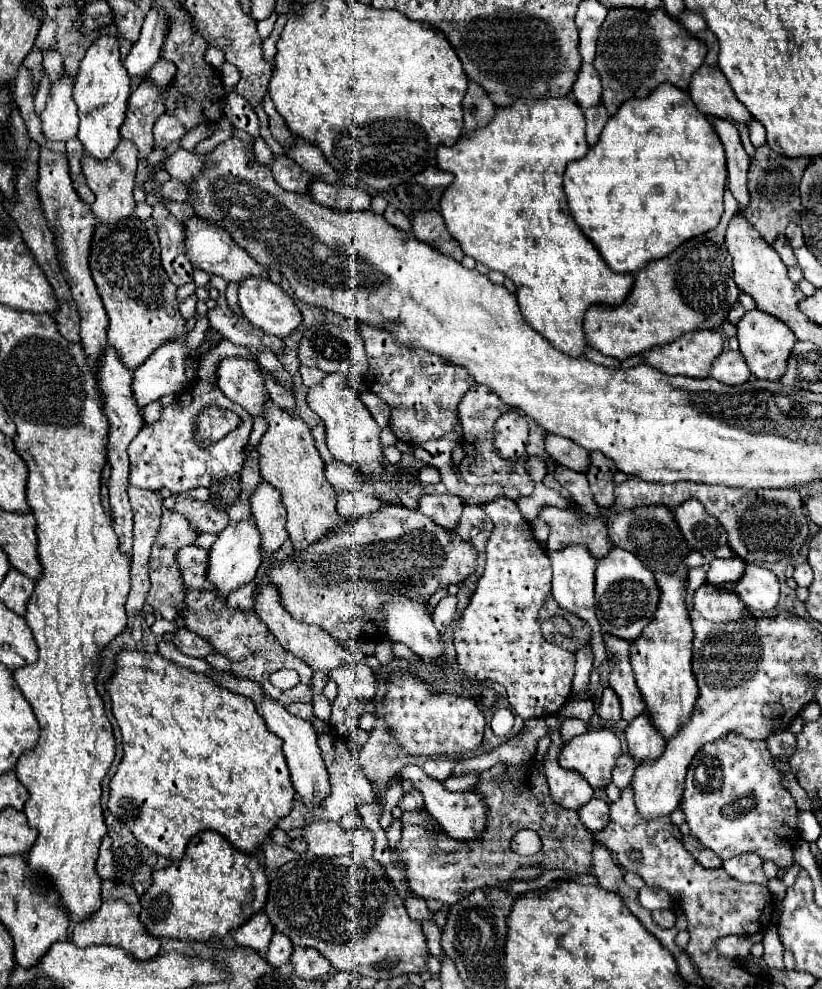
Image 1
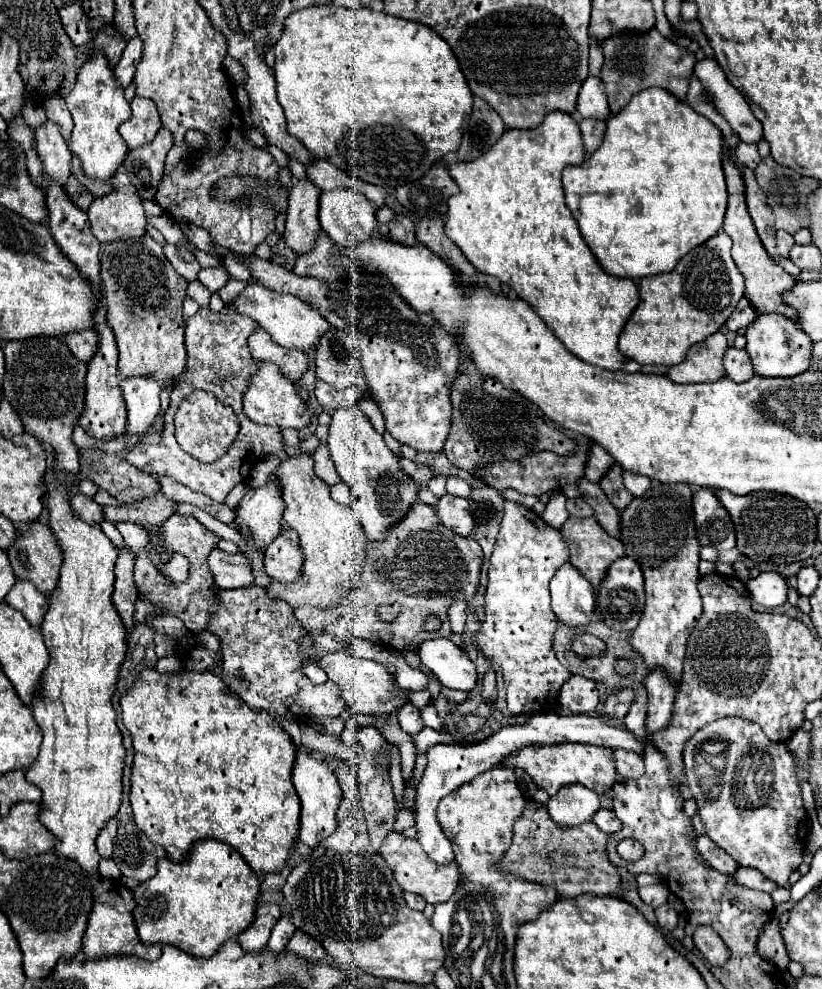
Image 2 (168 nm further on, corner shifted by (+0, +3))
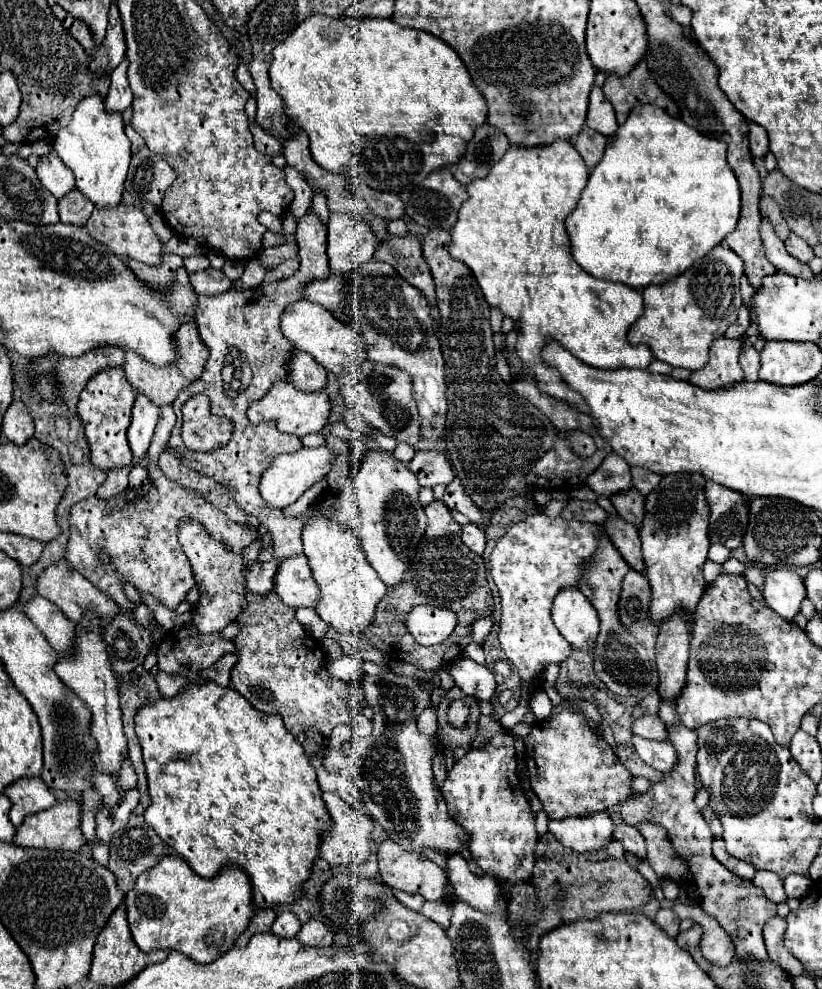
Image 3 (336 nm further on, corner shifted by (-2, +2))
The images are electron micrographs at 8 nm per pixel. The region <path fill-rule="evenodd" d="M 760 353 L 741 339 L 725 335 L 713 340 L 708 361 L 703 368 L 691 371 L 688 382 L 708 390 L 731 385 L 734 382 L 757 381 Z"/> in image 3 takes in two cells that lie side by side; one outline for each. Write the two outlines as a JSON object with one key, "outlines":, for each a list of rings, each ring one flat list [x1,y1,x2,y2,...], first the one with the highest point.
{"outlines":[[[725,335,713,340,709,347,708,361,703,368,691,371,688,382,708,390,744,381,744,372,739,365,743,341]],[[743,344,739,354,739,365,744,372,744,381,757,381,760,368,760,353,750,344]]]}

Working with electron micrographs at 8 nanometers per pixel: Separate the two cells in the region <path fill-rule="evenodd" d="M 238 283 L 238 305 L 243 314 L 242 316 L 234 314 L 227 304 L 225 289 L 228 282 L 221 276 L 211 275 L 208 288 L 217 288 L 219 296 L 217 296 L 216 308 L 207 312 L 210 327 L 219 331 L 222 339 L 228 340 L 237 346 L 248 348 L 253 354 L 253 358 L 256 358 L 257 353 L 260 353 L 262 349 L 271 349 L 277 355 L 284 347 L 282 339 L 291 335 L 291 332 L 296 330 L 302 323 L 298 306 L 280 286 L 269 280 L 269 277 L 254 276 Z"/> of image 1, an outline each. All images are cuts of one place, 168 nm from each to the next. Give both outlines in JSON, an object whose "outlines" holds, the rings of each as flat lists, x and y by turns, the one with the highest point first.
{"outlines":[[[211,275,208,281,208,288,217,288,217,292,219,292,216,308,207,312,210,327,219,331,222,339,248,348,253,354,253,358,256,358,257,353,260,353,262,349,271,349,277,355,284,347,282,339,259,330,259,328,254,328,253,324,244,316,234,314,225,297,227,285,228,282,217,275]],[[254,276,238,283,239,308,243,314,242,316,249,320,254,328,259,328,259,330,268,332,272,336,283,339,291,335,291,332,296,330,302,323,300,310,293,302,294,300,280,286,269,280,269,277]]]}

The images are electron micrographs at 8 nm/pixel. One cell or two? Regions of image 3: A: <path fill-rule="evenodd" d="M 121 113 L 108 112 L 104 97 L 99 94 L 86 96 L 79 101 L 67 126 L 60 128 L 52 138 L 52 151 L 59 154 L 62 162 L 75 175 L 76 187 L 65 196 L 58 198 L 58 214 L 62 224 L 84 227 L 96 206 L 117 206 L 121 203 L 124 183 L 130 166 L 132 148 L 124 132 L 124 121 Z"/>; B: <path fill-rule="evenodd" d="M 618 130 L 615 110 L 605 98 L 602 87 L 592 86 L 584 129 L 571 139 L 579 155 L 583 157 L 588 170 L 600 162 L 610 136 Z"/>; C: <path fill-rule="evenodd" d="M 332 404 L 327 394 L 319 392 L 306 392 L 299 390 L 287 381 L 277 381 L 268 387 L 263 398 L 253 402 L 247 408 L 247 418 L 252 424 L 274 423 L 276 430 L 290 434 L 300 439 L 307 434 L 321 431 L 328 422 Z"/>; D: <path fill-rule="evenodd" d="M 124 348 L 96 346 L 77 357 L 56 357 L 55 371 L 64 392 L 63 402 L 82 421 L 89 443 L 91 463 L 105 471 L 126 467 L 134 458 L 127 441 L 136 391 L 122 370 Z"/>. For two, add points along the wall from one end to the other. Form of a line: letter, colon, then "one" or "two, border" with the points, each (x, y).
A: two, border (76, 186), (86, 196), (96, 205)
B: two, border (586, 124), (589, 128), (609, 137)
C: one
D: two, border (121, 367), (109, 365), (99, 369), (78, 394), (74, 409)

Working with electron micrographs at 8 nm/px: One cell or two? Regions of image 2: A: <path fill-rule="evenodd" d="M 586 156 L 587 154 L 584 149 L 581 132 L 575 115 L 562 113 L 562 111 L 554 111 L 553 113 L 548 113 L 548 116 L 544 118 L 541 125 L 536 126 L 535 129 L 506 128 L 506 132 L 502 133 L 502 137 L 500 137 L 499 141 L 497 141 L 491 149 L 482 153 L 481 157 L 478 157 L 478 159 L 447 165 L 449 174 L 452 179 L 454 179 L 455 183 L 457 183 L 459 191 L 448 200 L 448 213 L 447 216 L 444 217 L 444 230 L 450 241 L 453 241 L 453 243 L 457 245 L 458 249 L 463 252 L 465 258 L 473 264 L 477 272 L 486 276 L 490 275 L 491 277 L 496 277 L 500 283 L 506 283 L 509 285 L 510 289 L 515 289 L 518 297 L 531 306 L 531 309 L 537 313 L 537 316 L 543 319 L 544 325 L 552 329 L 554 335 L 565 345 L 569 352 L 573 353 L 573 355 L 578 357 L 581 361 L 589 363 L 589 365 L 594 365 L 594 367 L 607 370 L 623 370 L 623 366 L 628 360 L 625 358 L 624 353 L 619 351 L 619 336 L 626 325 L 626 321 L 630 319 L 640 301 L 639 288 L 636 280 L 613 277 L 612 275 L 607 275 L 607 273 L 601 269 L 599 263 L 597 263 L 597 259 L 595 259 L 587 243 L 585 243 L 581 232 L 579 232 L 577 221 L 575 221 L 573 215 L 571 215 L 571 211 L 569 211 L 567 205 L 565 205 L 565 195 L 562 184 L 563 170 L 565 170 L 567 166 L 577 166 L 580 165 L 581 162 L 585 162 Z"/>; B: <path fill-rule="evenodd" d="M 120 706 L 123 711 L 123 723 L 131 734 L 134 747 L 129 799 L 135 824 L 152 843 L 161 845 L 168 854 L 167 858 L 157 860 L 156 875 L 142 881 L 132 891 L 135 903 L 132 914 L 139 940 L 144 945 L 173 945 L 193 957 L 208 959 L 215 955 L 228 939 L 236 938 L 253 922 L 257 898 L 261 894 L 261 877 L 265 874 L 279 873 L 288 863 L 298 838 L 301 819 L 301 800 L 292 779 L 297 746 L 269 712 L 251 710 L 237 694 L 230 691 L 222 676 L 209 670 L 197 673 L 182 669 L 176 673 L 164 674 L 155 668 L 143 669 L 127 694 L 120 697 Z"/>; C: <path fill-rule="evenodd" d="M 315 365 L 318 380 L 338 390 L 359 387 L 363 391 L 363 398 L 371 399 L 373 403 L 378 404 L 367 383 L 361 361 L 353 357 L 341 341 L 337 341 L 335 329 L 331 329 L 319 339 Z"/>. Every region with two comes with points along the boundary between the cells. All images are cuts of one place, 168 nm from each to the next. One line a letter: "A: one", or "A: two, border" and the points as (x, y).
A: one
B: two, border (167, 857), (181, 862), (186, 859), (197, 841), (216, 838), (232, 846), (260, 877)
C: one

